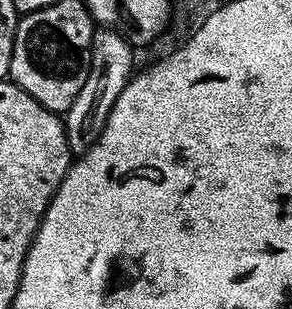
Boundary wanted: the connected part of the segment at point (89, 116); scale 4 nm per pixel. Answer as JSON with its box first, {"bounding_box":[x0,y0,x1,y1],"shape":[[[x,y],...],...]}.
{"bounding_box":[63,26,134,157],"shape":[[[98,26],[93,32],[91,41],[91,69],[87,81],[83,81],[83,89],[75,97],[69,110],[64,112],[63,122],[70,152],[80,157],[91,149],[91,145],[99,137],[99,133],[105,127],[107,117],[123,89],[129,84],[134,74],[133,67],[134,44],[130,43],[120,31],[114,31],[111,27]]]}

